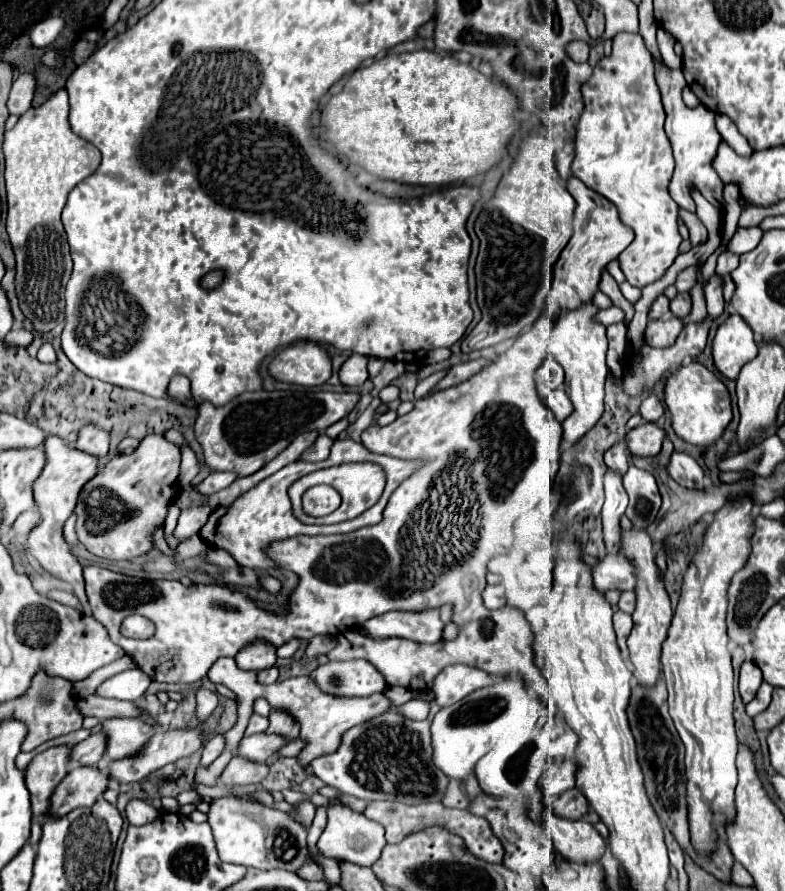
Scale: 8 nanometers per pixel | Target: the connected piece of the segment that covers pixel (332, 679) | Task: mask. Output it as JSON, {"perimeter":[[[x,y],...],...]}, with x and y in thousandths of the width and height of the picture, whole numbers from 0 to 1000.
{"perimeter":[[[465,741],[417,743],[414,747],[406,747],[396,761],[411,777],[429,781],[470,781],[493,772],[485,754]]]}

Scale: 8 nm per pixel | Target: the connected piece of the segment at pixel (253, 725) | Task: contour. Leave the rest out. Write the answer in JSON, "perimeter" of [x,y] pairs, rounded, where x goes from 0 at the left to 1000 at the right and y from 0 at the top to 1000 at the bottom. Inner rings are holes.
{"perimeter":[[[322,801],[320,808],[317,808],[317,815],[315,815],[312,824],[330,824],[330,822],[338,822],[338,819],[340,819],[340,806]]]}

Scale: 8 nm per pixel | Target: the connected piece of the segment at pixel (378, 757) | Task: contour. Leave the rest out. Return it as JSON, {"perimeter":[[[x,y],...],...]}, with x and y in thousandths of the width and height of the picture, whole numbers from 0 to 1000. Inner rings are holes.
{"perimeter":[[[493,797],[490,801],[439,822],[427,846],[399,853],[396,864],[417,882],[462,898],[506,898],[513,902],[562,900],[569,887],[569,871],[552,857],[546,810],[518,808]]]}

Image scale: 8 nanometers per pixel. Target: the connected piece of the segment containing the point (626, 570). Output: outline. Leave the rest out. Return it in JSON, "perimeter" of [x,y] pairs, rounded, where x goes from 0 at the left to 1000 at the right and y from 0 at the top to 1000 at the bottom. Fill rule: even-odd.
{"perimeter":[[[771,624],[755,637],[755,660],[763,664],[773,662],[806,662],[809,642],[806,635],[794,624]]]}

